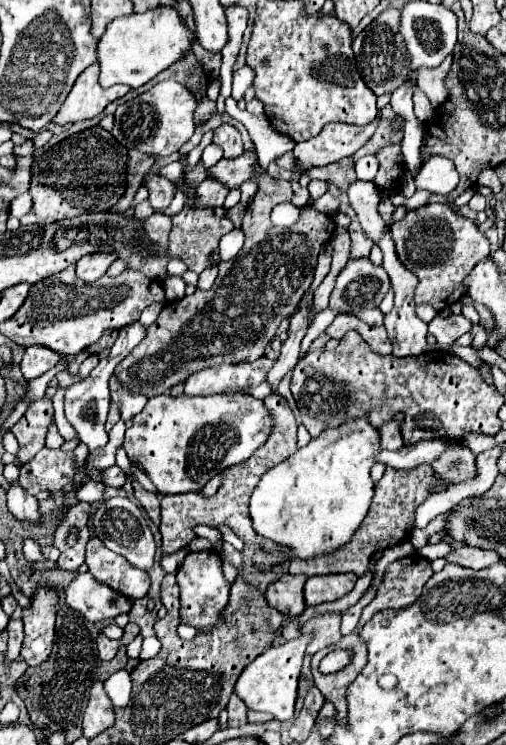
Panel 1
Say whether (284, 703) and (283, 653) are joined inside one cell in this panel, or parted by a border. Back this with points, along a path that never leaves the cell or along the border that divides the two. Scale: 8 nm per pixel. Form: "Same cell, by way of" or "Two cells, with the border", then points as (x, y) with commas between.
Same cell, by way of (275, 678)

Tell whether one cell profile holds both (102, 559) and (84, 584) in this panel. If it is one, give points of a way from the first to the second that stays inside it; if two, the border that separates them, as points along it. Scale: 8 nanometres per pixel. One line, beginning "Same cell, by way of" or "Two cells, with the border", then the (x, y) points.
Two cells, with the border (88, 572), (96, 580), (115, 588), (118, 592), (123, 592), (134, 601)

